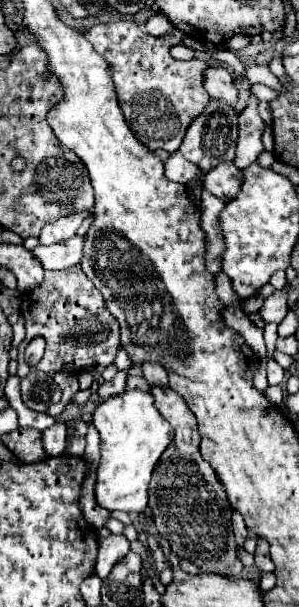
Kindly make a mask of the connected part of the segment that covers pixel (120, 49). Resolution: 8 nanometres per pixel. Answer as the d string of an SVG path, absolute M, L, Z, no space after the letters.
M130 20L96 24L84 32L94 50L104 56L106 62L110 62L114 68L118 102L134 136L150 150L162 148L168 154L178 150L190 122L198 114L202 114L202 110L206 110L206 104L210 102L210 94L206 94L206 88L202 86L202 74L206 74L210 64L196 58L190 62L172 58L170 48L174 44L180 44L186 34L182 34L178 28L174 28L170 34L176 34L178 38L150 36Z

